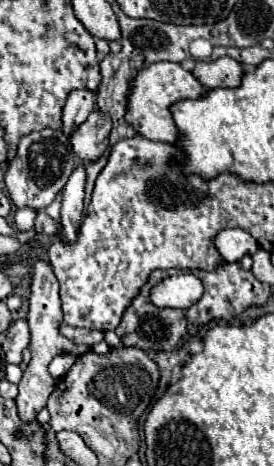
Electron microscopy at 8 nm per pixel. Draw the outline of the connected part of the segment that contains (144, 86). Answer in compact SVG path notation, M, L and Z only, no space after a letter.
M158 62L152 64L144 70L140 70L130 84L130 94L128 94L128 108L124 120L144 138L154 140L154 142L172 142L178 138L172 114L170 114L170 104L184 100L184 98L200 98L204 94L204 88L200 82L184 70L176 62Z

